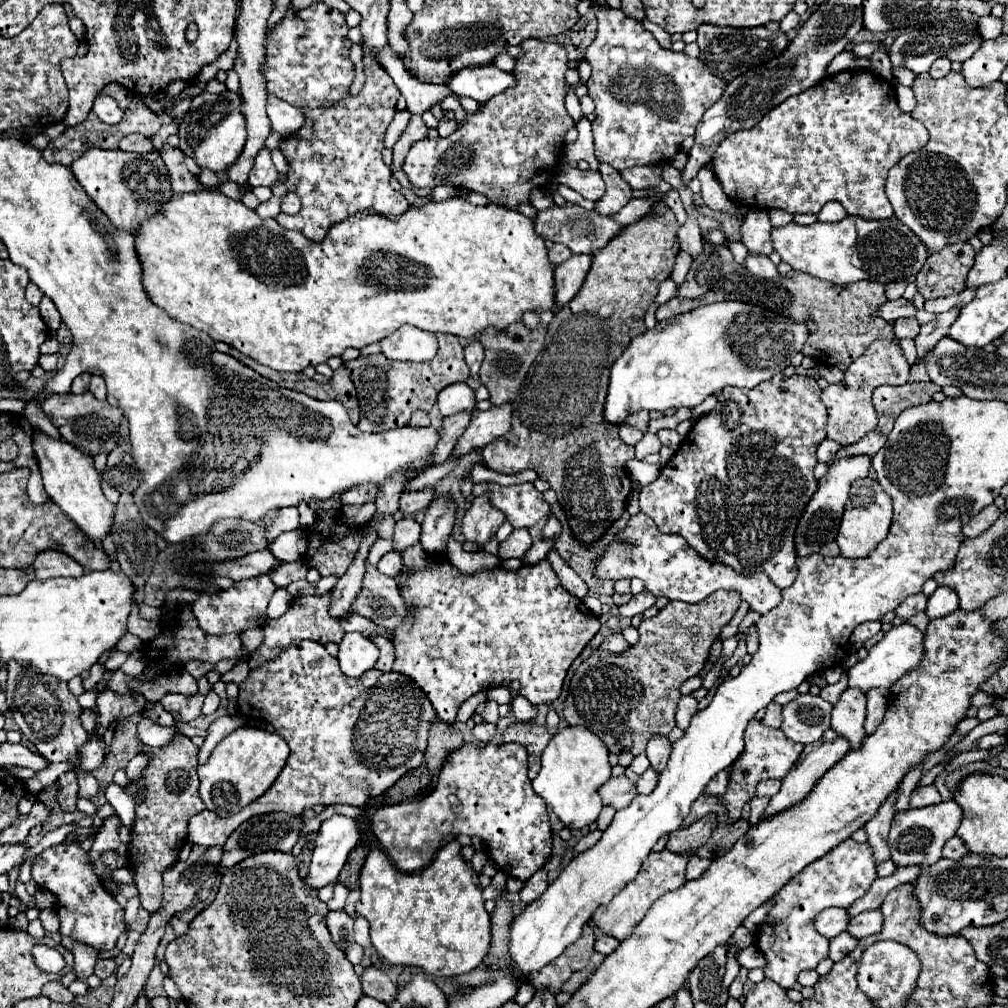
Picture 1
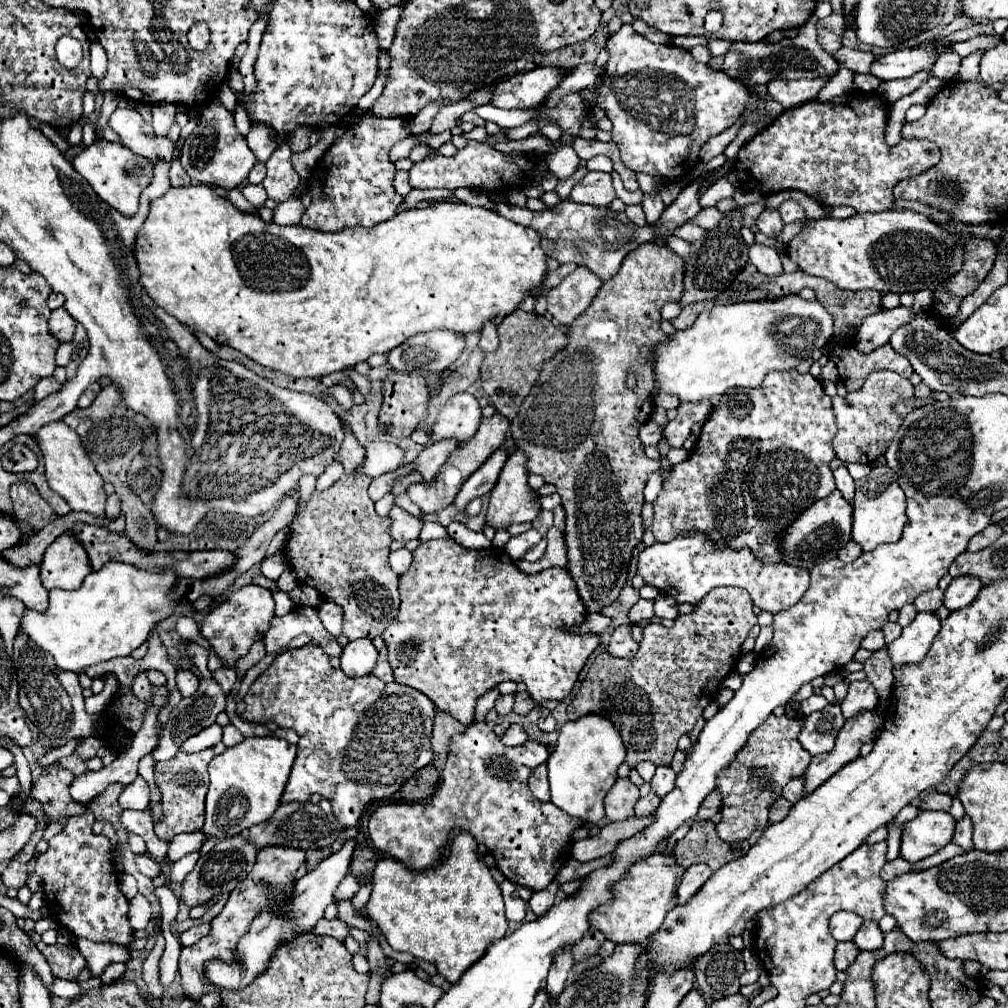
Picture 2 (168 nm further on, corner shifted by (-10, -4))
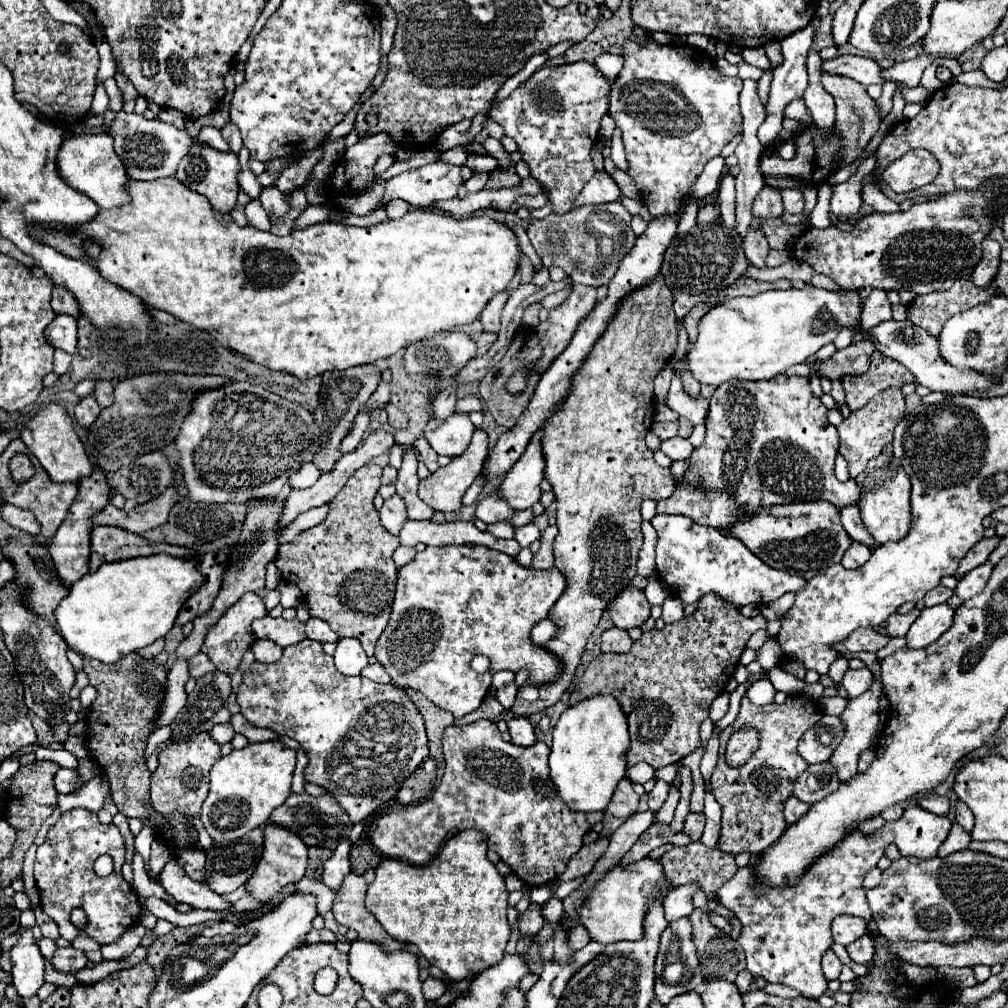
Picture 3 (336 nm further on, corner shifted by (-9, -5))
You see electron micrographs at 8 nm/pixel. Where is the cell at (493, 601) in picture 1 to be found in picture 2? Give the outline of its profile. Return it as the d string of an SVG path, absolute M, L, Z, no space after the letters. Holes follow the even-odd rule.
M445 537L445 539L433 539L433 541L423 541L415 551L413 551L413 563L409 567L407 573L403 573L399 577L399 595L401 595L401 607L399 607L399 615L395 617L395 621L385 629L385 633L381 635L385 645L387 645L387 651L389 651L389 665L393 669L393 675L395 675L395 681L401 683L401 685L409 685L421 693L425 693L437 709L443 709L447 713L451 713L457 721L461 721L463 725L471 725L473 723L473 709L475 709L475 703L481 695L485 695L489 689L493 689L497 683L501 681L515 681L515 683L525 683L527 685L527 693L537 701L537 703L543 703L543 701L549 701L549 699L555 699L555 701L561 701L565 699L587 657L595 651L595 647L599 645L599 637L597 635L573 635L573 633L567 633L563 631L561 627L563 625L581 625L585 619L585 609L583 609L583 603L579 599L579 593L577 593L577 585L573 581L573 577L569 575L569 571L565 567L551 567L551 569L545 569L541 573L535 573L535 575L527 575L523 571L517 569L517 565L511 561L511 557L507 557L507 553L503 549L497 549L497 547L489 547L489 549L465 549L461 545L457 545L451 537Z

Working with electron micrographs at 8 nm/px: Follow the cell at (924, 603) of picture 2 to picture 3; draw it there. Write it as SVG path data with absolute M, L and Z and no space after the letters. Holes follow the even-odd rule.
M936 586L934 590L930 590L926 596L924 596L924 604L926 606L936 606L936 604L942 604L946 602L954 592L950 588L944 588L944 586Z

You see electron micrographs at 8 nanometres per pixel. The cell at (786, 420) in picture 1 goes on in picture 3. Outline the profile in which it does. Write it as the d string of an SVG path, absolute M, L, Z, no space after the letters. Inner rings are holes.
M778 374L778 376L770 378L770 380L760 380L760 382L738 382L738 380L730 380L730 382L722 384L722 386L718 386L716 392L714 392L714 396L710 398L710 410L708 410L708 418L706 418L706 438L704 438L704 444L692 452L690 466L688 466L686 474L676 484L674 494L670 498L664 498L664 500L658 502L656 514L682 514L682 516L692 518L698 524L712 526L716 530L730 530L740 520L740 512L744 512L748 516L754 516L760 508L766 508L766 506L810 502L812 498L834 502L834 506L840 506L840 508L842 506L848 506L848 504L856 504L860 500L860 488L856 486L855 480L850 478L846 482L840 482L834 476L834 458L836 458L836 454L838 454L838 432L836 432L836 426L832 426L828 422L828 408L820 402L820 398L816 398L812 394L808 378L804 378L804 376L784 376L784 374Z

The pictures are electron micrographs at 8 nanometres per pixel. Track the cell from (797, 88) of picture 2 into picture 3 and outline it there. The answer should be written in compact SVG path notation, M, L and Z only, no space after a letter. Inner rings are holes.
M806 26L806 28L802 28L802 30L796 30L794 34L790 34L790 36L786 36L784 40L782 40L782 64L778 64L778 66L772 66L770 64L770 60L766 58L766 54L764 54L764 48L744 48L744 52L742 52L742 58L748 62L748 64L752 64L752 66L756 66L756 68L764 68L764 70L768 70L770 74L772 74L772 84L770 84L770 100L768 100L768 104L766 104L766 120L764 120L764 124L760 126L760 130L758 130L758 138L760 138L760 142L762 142L762 146L770 146L770 144L774 144L776 142L776 136L778 136L778 132L780 130L774 130L774 128L780 128L782 126L782 110L792 102L792 100L800 100L802 96L804 96L804 90L806 90L806 86L808 86L808 73L806 68L806 60L808 56L808 48L812 45L812 38L814 38L814 28L812 26Z

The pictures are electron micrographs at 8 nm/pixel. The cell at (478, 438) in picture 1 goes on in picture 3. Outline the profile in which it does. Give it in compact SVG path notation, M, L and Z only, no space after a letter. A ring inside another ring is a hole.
M476 430L474 436L472 436L472 442L470 442L470 446L468 446L468 450L464 454L452 458L448 466L438 468L426 480L420 480L420 488L418 488L420 498L434 510L456 512L462 506L464 492L470 488L470 484L476 480L476 476L480 476L486 456L488 456L488 434L484 430Z

